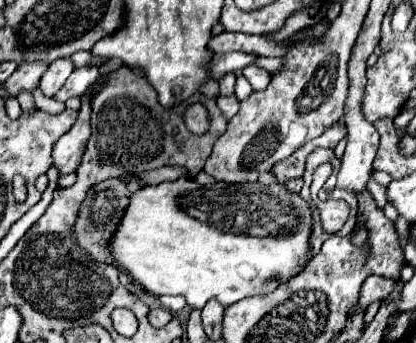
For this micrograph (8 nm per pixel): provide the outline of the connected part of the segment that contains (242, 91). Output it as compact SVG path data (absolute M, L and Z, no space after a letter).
M237 76L237 86L235 86L235 96L237 96L237 100L247 100L251 94L253 94L251 84L249 84L243 76Z

